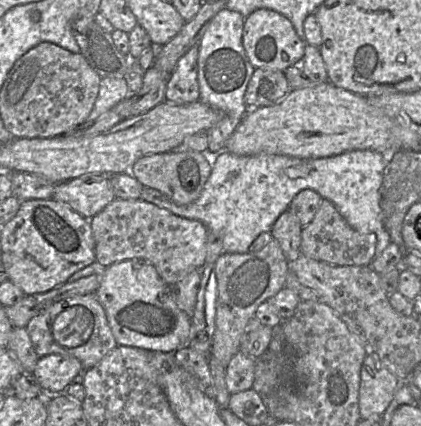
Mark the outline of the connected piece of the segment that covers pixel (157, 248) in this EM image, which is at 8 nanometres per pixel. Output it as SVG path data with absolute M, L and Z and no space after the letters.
M115 198L89 222L100 269L124 260L144 260L155 267L165 284L173 287L188 273L206 264L208 228L198 220L177 216L142 199Z

